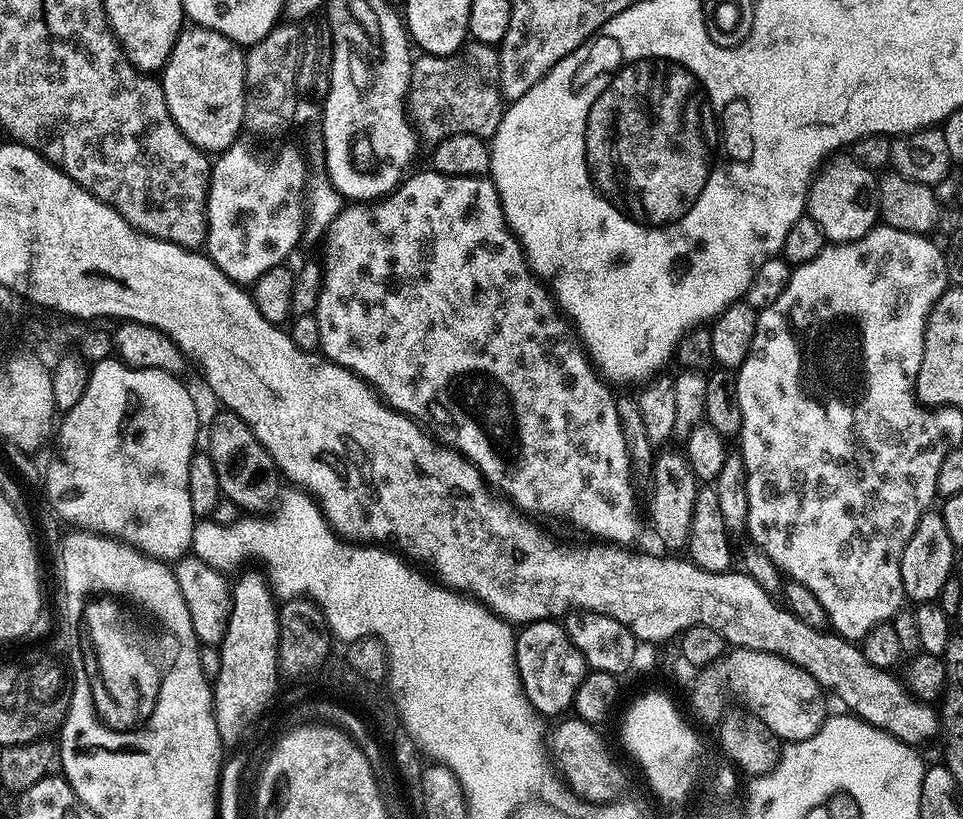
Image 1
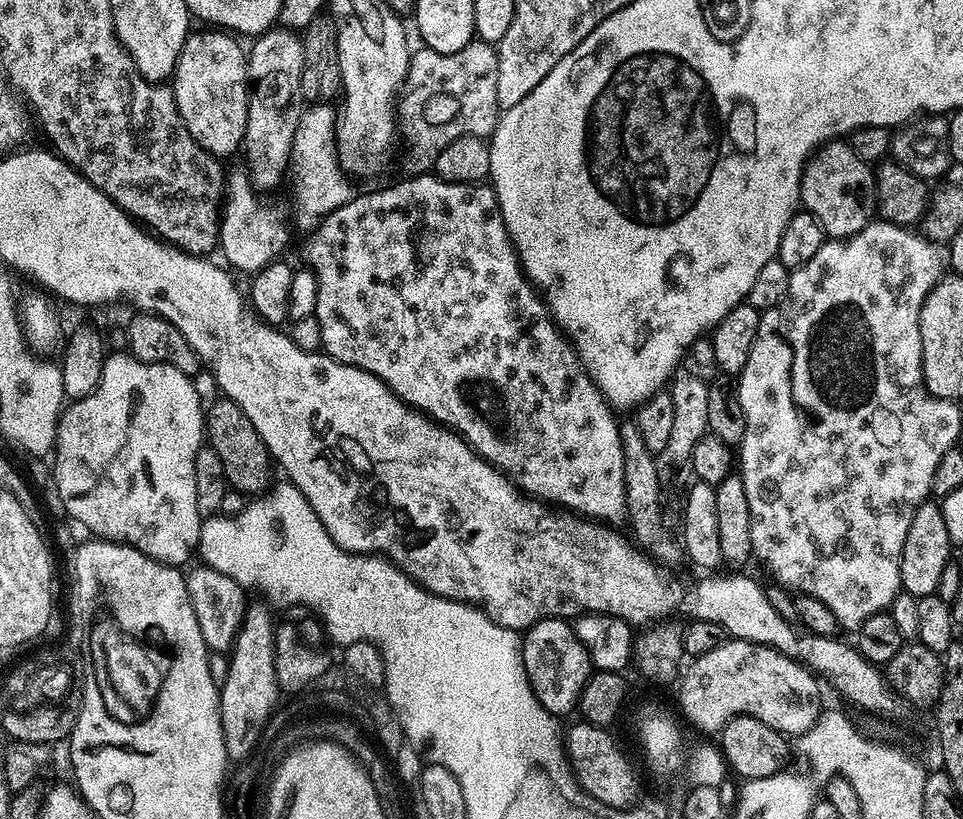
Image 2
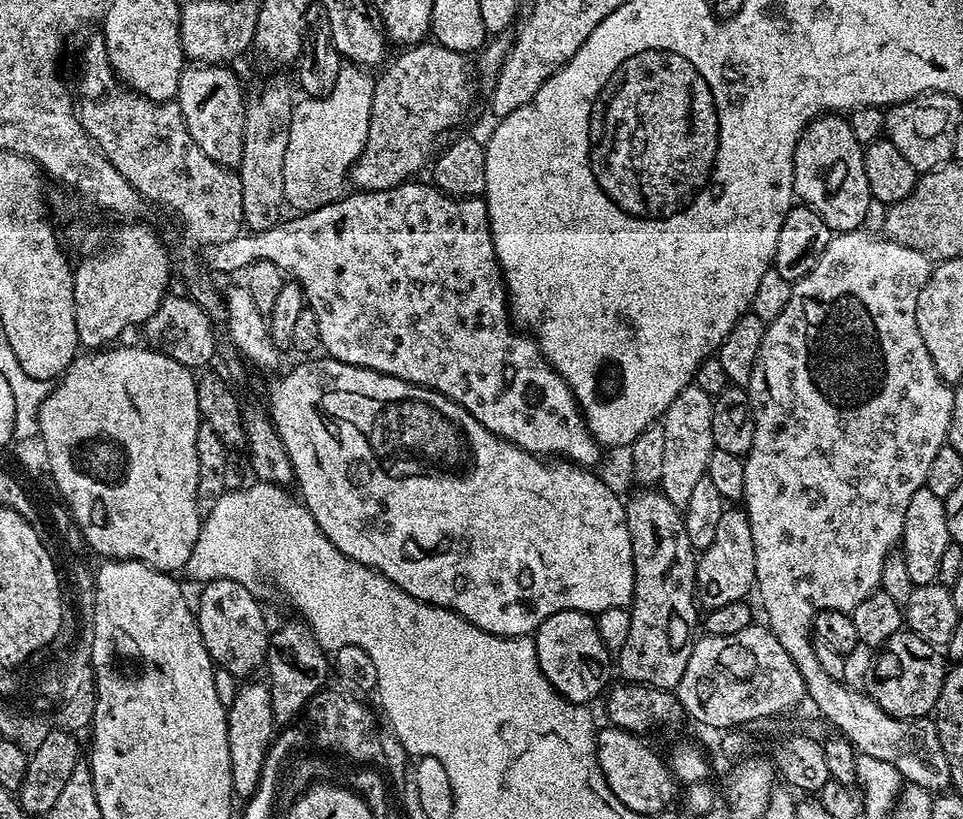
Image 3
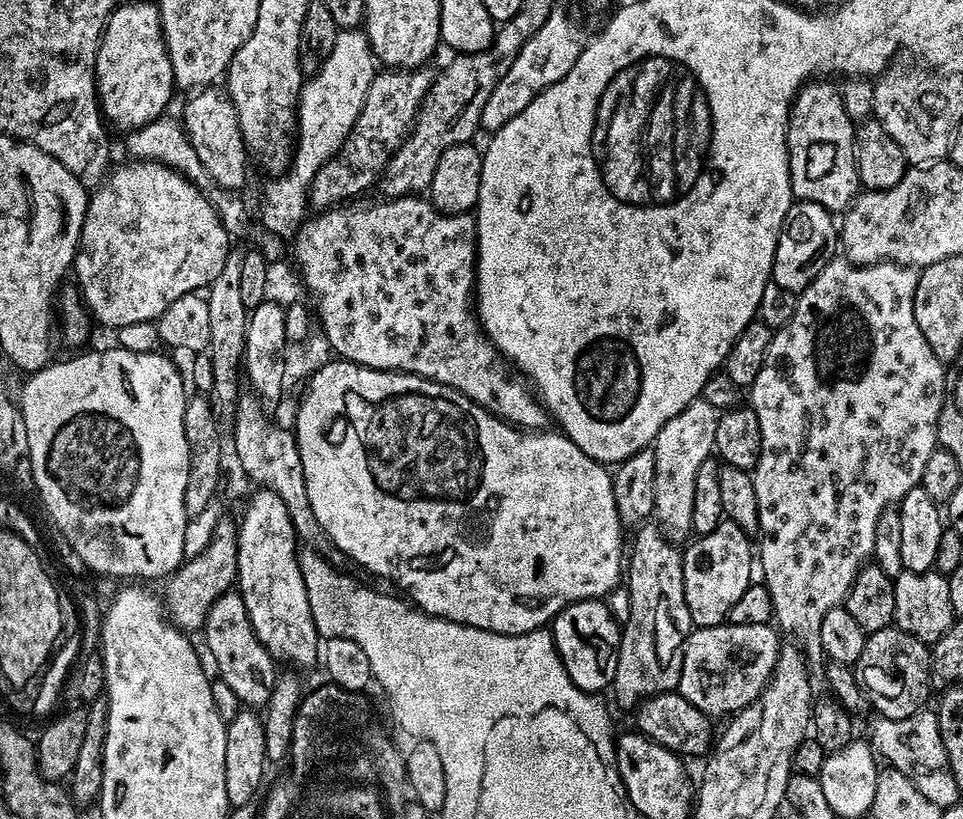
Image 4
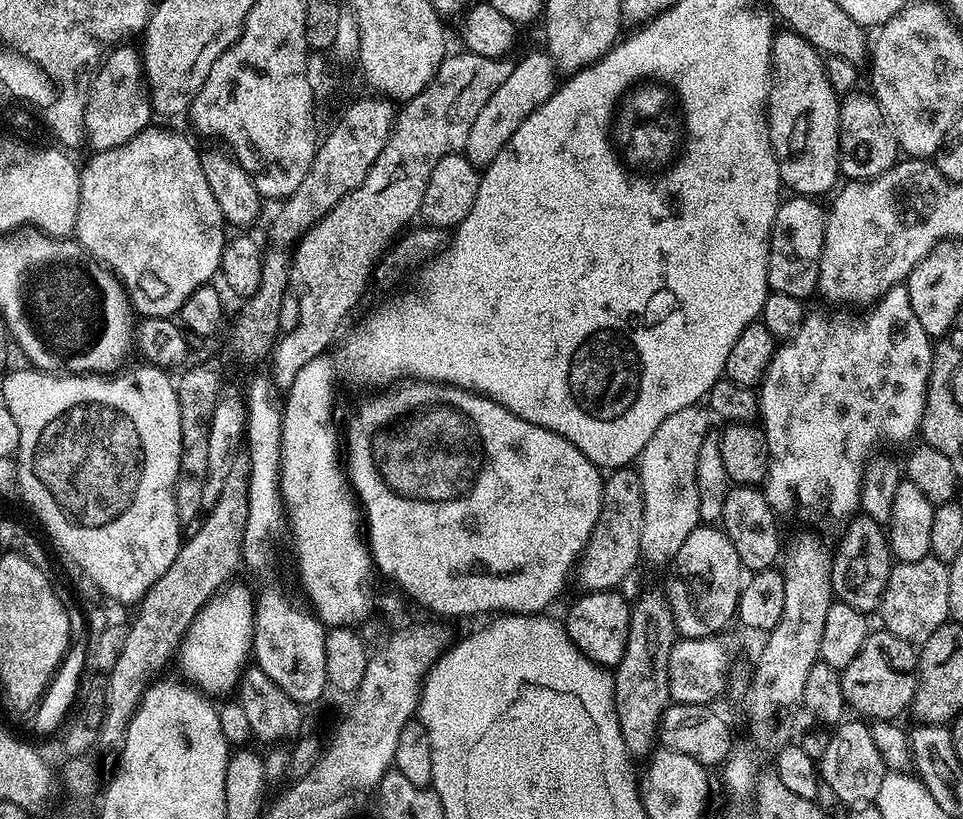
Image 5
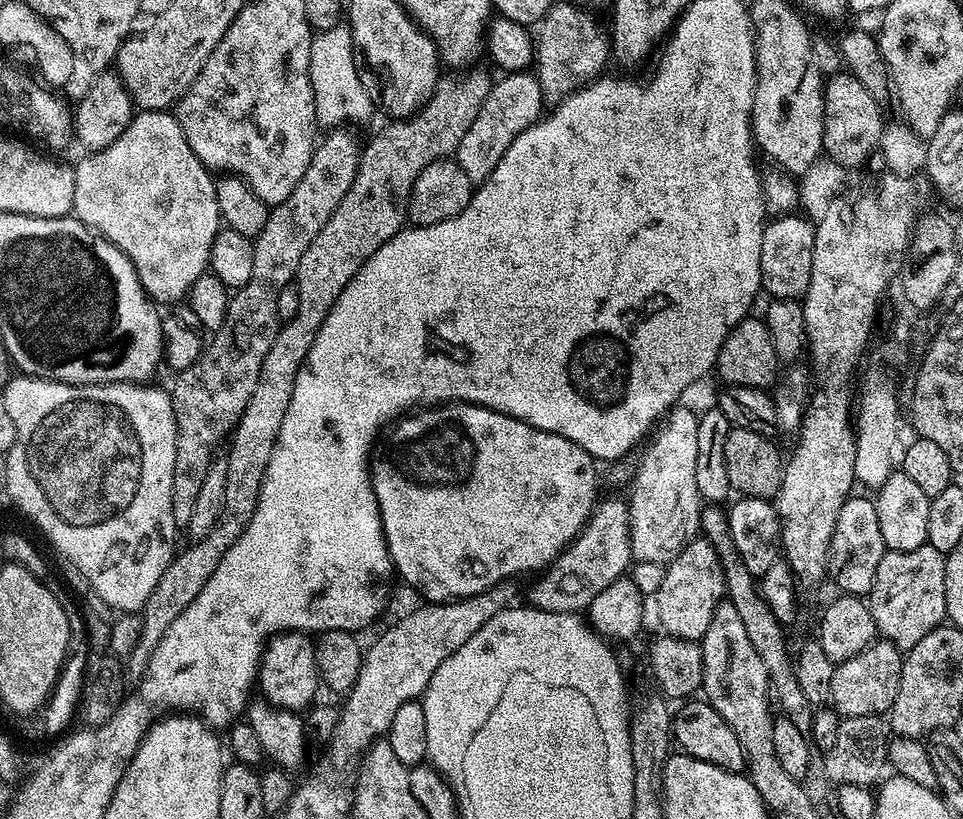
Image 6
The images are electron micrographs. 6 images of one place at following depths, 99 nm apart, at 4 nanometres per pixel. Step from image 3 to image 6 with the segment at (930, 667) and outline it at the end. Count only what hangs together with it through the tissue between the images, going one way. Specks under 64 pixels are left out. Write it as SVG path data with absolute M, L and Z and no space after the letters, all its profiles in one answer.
M877 638L866 650L862 650L862 654L836 665L831 703L841 717L891 713L894 698L898 698L898 686L903 673L904 656L901 649L889 640Z

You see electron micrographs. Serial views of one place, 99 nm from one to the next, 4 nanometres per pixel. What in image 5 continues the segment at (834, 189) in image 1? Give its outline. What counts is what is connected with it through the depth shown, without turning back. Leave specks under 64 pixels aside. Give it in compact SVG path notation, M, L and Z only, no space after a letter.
M784 30L773 43L772 71L772 89L768 95L768 129L776 161L780 163L783 187L792 188L788 190L797 196L823 197L823 192L831 193L841 179L842 100L830 86L825 57L797 32Z

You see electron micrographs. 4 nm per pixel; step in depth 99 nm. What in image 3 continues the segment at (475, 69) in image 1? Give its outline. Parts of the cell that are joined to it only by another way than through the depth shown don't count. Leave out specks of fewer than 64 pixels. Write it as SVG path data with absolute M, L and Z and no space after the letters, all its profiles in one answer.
M435 42L414 44L401 52L374 80L369 136L350 173L351 183L361 192L388 192L411 181L424 160L433 159L440 135L450 131L472 104L474 72L465 53Z

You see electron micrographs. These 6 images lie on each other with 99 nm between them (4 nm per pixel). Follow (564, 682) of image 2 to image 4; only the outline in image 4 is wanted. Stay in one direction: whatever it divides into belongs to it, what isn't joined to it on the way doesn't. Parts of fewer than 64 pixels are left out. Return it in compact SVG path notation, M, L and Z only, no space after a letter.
M603 599L579 600L566 606L550 622L550 631L554 638L554 646L562 658L562 666L566 674L584 692L600 694L611 689L614 670L618 670L618 650L620 649L621 625L617 624L614 614Z

